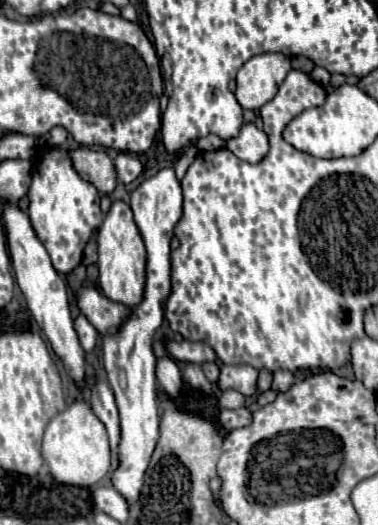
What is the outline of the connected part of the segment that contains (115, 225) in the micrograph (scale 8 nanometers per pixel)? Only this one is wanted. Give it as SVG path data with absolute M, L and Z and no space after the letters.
M126 201L112 203L98 231L98 269L100 269L100 279L98 279L100 287L108 299L128 307L132 307L132 303L140 303L140 295L144 293L146 251L140 231L132 217L132 209Z

